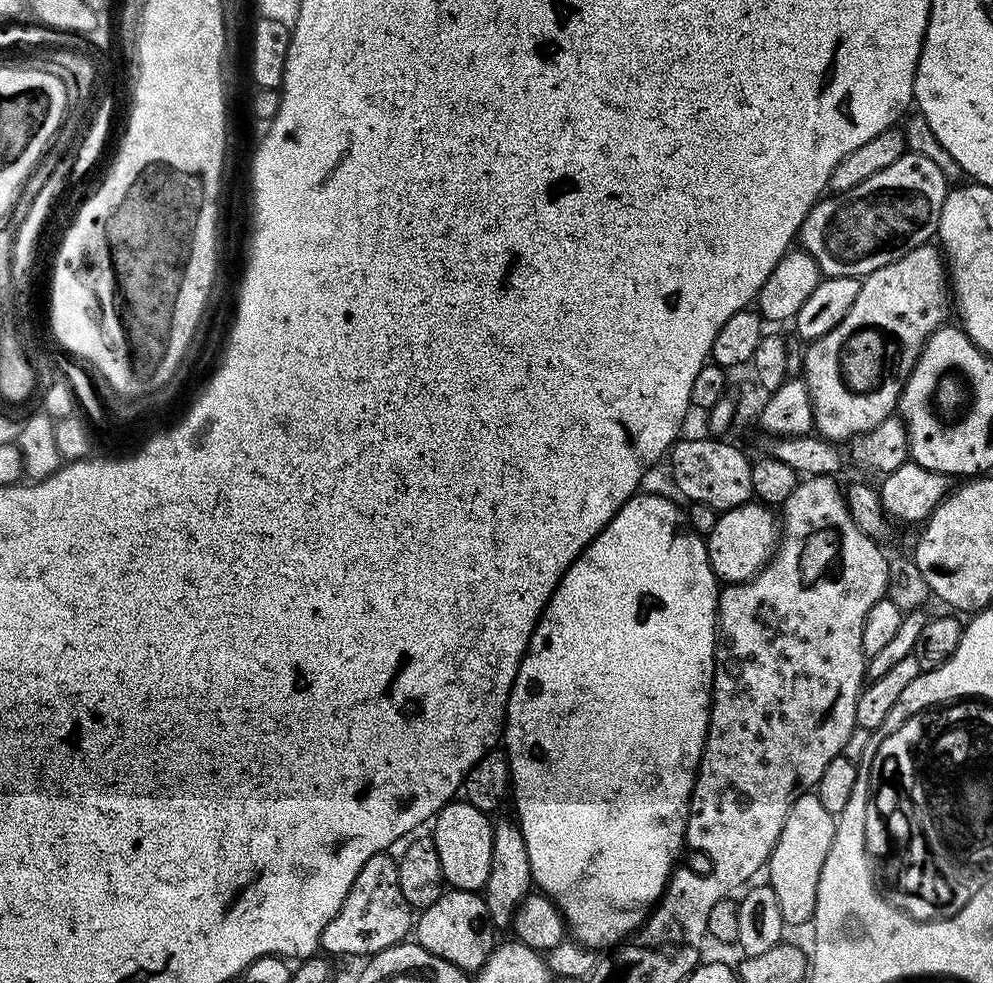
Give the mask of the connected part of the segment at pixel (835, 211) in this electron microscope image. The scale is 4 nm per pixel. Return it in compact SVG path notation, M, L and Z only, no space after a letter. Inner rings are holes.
M912 150L905 151L894 163L886 166L886 170L874 174L874 178L866 178L866 182L854 186L854 190L828 194L817 200L800 227L799 247L810 254L825 277L866 277L874 270L902 258L902 254L910 254L910 250L929 243L937 235L942 206L949 191L950 183L944 177L943 170L930 157Z

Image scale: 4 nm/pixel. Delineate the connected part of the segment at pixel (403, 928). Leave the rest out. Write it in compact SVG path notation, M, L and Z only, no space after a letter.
M379 852L358 870L358 878L354 878L354 886L350 886L350 894L342 902L338 914L330 918L330 922L320 935L320 948L333 952L336 956L364 956L386 950L390 946L401 943L404 936L413 931L414 910L402 898L402 886L398 886L397 857L388 852Z

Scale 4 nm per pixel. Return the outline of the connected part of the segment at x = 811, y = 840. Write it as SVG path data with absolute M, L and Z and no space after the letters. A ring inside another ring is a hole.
M815 791L802 793L790 806L786 822L782 822L782 834L778 834L778 842L766 865L766 882L774 890L774 898L778 898L778 910L785 925L807 925L811 921L816 909L822 862L826 862L826 854L830 854L835 829L836 816L822 806Z

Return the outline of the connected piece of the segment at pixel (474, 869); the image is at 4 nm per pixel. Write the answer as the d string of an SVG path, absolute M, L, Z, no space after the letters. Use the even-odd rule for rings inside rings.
M463 798L453 799L434 817L430 835L438 846L438 862L442 862L445 885L462 892L480 892L490 874L493 821L485 813L470 806Z

